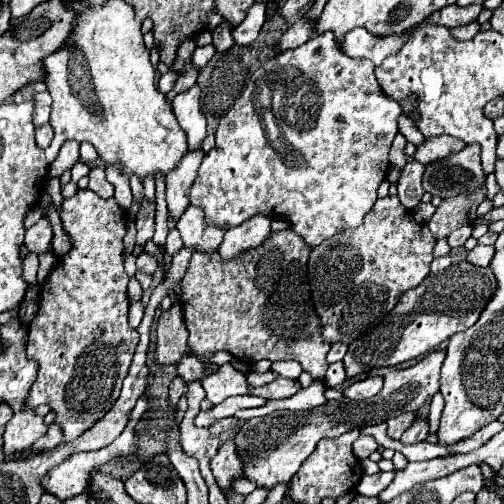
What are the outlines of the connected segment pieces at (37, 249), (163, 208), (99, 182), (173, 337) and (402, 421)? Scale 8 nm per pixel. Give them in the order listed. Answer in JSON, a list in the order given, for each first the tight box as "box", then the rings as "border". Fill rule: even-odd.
[{"box":[25,217,53,253],"border":[[[41,217],[31,229],[25,231],[25,247],[33,253],[43,253],[49,247],[49,241],[53,239],[53,231],[51,231],[51,223]]]},{"box":[152,173,169,248],"border":[[[158,173],[155,176],[156,186],[156,217],[155,217],[155,232],[152,240],[162,248],[165,248],[166,238],[169,233],[168,219],[169,211],[167,209],[165,191],[165,176]]]},{"box":[89,167,113,199],"border":[[[93,167],[93,169],[89,171],[89,189],[91,189],[93,193],[97,193],[99,197],[103,197],[103,199],[113,197],[113,185],[105,179],[103,167]]]},{"box":[155,303,193,365],"border":[[[173,303],[169,311],[161,311],[157,319],[157,341],[155,341],[155,359],[157,365],[177,365],[181,357],[193,355],[187,345],[189,331],[183,321],[181,303]]]},{"box":[387,413,415,439],"border":[[[401,413],[399,417],[389,419],[389,421],[387,421],[387,435],[389,435],[391,439],[401,439],[403,431],[411,425],[413,417],[415,417],[415,413]]]}]

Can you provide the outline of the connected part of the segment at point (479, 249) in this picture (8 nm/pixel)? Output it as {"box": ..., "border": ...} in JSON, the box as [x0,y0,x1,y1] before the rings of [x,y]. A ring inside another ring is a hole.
{"box":[467,245,493,267],"border":[[[475,245],[471,251],[467,251],[467,261],[477,267],[489,267],[493,253],[493,245]]]}

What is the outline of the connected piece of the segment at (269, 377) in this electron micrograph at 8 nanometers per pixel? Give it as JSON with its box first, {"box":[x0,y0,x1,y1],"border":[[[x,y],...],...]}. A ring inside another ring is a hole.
{"box":[247,371,279,387],"border":[[[267,371],[267,373],[251,373],[251,375],[247,375],[247,383],[259,387],[259,385],[271,383],[275,377],[279,377],[275,371]]]}

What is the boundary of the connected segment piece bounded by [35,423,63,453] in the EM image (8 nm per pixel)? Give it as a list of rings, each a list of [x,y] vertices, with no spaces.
[[[51,423],[49,425],[49,429],[47,429],[47,433],[41,437],[41,439],[37,439],[35,441],[35,453],[43,453],[43,451],[47,451],[47,449],[53,449],[55,445],[59,445],[63,441],[63,431],[59,429],[59,425],[55,425],[55,423]]]

